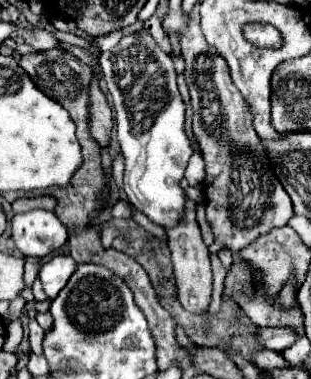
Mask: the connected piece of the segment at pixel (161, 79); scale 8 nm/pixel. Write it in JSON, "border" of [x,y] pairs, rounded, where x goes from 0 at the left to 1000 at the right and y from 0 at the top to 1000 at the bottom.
{"border":[[[441,82],[428,92],[395,98],[376,124],[318,145],[318,172],[331,182],[344,230],[363,251],[370,272],[370,319],[376,319],[376,361],[389,398],[402,409],[402,509],[421,541],[460,557],[492,588],[511,599],[563,599],[576,578],[588,578],[595,546],[595,504],[582,499],[582,472],[595,462],[601,425],[614,414],[614,377],[595,356],[595,272],[569,240],[569,193],[556,161],[518,124],[492,108],[473,82]]]}

